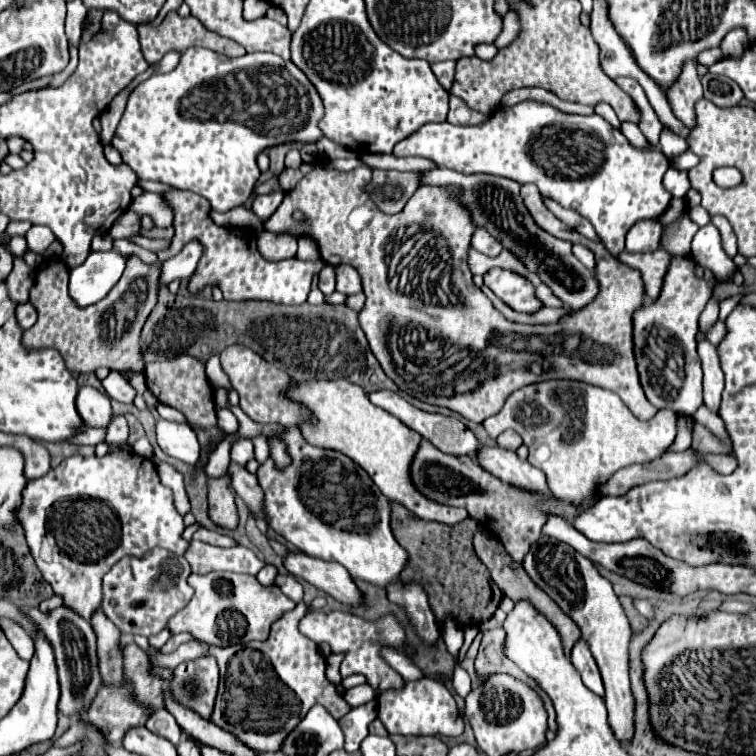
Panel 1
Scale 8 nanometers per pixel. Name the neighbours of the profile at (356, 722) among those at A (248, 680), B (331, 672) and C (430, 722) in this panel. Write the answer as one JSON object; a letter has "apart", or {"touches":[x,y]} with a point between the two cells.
{"A":{"touches":[345,714]},"B":"apart","C":{"touches":[376,708]}}

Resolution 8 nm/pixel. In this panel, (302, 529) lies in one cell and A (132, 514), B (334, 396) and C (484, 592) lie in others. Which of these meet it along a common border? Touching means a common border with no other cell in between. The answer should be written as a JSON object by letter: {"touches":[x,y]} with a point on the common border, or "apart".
{"A":"apart","B":{"touches":[346,457]},"C":{"touches":[398,542]}}

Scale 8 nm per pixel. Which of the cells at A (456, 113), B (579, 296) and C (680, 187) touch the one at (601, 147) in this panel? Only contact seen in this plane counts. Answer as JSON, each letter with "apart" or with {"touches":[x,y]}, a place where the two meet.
{"A":{"touches":[466,124]},"B":{"touches":[480,173]},"C":{"touches":[663,183]}}

